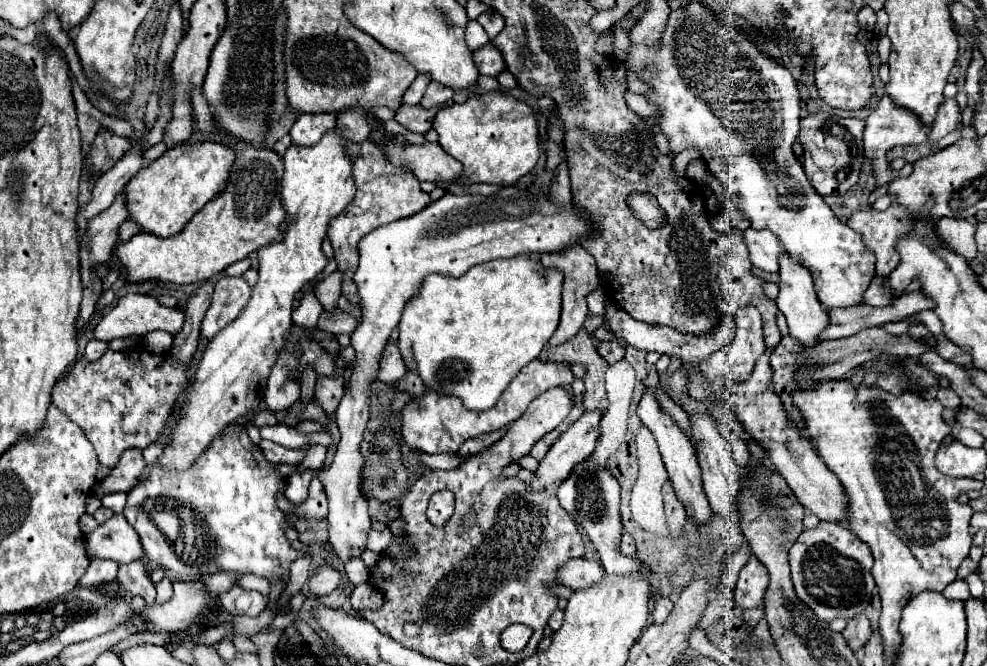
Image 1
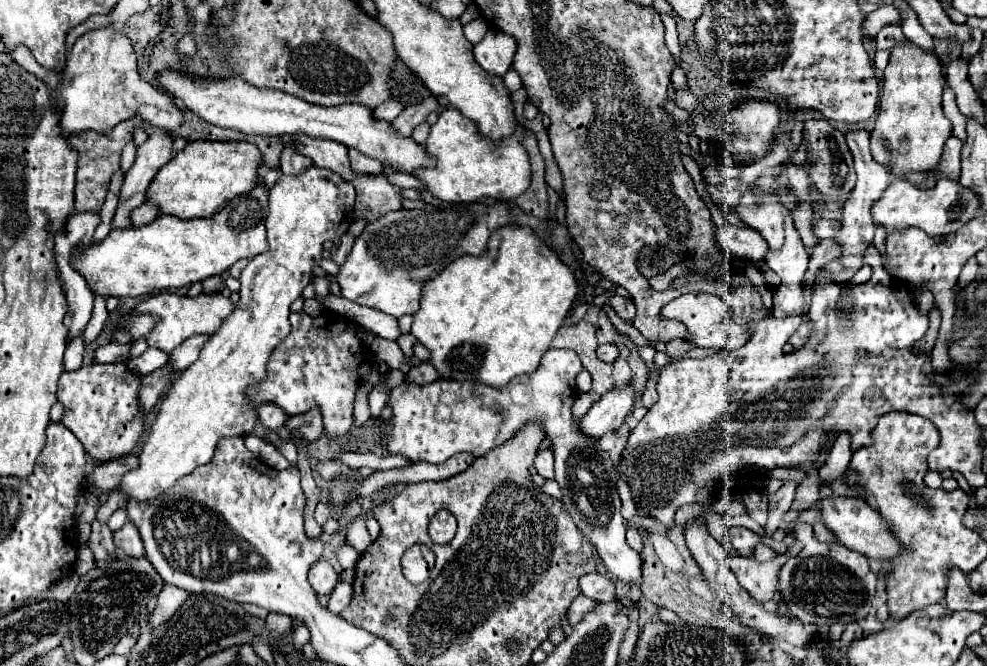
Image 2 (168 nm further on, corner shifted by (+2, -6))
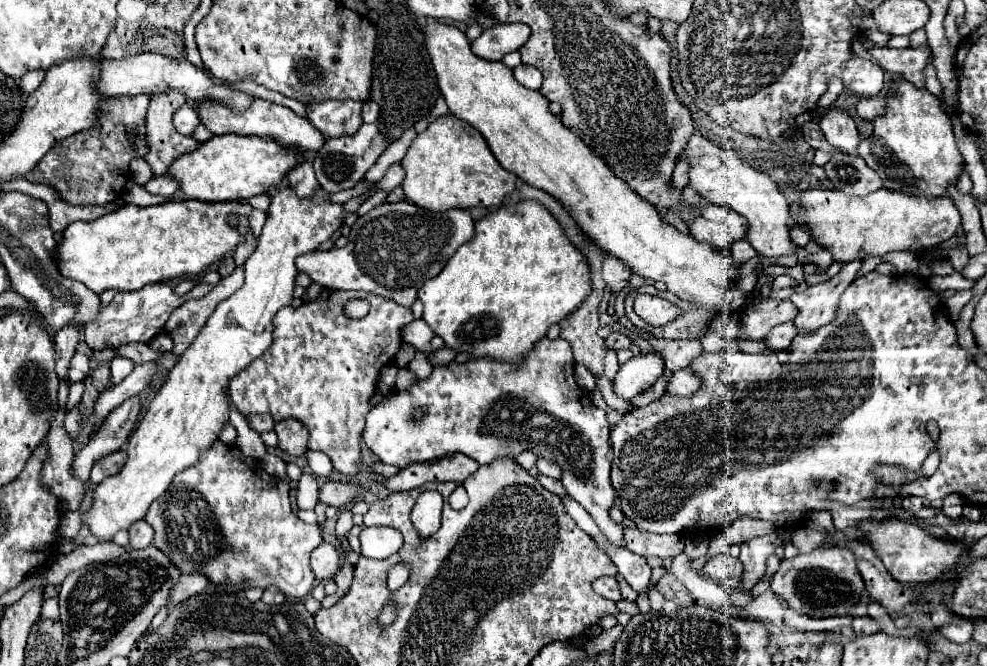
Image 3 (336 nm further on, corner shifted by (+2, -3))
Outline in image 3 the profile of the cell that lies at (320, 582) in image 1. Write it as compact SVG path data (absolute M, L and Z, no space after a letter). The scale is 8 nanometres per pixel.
M322 543L318 549L314 549L310 567L318 581L332 579L340 569L340 555L338 555L336 547L330 543Z

